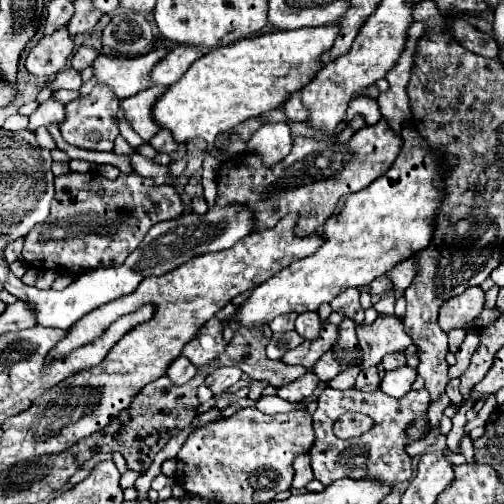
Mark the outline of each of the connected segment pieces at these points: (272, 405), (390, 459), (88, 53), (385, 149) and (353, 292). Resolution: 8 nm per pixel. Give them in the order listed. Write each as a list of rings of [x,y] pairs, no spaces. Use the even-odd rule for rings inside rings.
[[[265,396],[257,402],[257,410],[265,412],[265,414],[277,414],[277,412],[293,412],[293,410],[305,410],[305,402],[299,404],[291,404],[285,402],[279,396]]]
[[[325,388],[319,396],[319,406],[313,414],[313,428],[315,428],[315,444],[309,452],[311,456],[311,468],[315,472],[315,478],[329,486],[335,480],[351,478],[351,480],[375,480],[383,484],[397,486],[401,482],[407,482],[411,478],[411,458],[405,452],[405,428],[421,414],[425,414],[429,408],[429,394],[423,390],[407,392],[403,398],[391,398],[381,388],[375,392],[363,392],[357,388],[349,390],[335,390]],[[323,400],[331,400],[323,406]],[[358,412],[367,414],[373,418],[373,428],[365,432],[359,438],[341,440],[333,433],[335,420],[347,413]]]
[[[81,46],[75,56],[71,58],[71,68],[75,68],[77,72],[85,70],[87,66],[91,66],[91,62],[99,56],[99,52],[95,48],[87,48],[87,46]]]
[[[385,120],[375,126],[363,126],[349,142],[317,142],[311,138],[295,138],[293,148],[285,160],[273,168],[265,168],[261,158],[243,152],[221,162],[217,174],[217,204],[241,204],[253,212],[253,232],[275,226],[285,214],[299,212],[295,236],[315,234],[325,220],[335,212],[341,196],[367,188],[373,180],[383,176],[401,150],[401,138],[389,128]]]
[[[347,288],[347,292],[341,292],[331,300],[331,308],[335,312],[345,314],[347,318],[353,318],[355,324],[363,322],[363,308],[359,306],[359,290],[357,288]]]

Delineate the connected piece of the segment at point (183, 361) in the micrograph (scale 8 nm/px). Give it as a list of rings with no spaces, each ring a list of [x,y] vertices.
[[[185,356],[175,358],[175,360],[169,364],[169,368],[167,368],[167,378],[171,378],[173,384],[185,384],[185,382],[189,382],[195,374],[197,374],[197,368],[195,368]]]

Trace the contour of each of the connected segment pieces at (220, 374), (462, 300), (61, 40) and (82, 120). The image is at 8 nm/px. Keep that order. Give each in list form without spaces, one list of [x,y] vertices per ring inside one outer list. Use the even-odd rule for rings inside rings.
[[[225,366],[225,368],[219,368],[219,370],[211,372],[211,374],[207,376],[205,384],[207,384],[207,388],[209,388],[215,396],[219,396],[219,394],[223,394],[227,388],[231,388],[235,382],[239,382],[241,374],[243,374],[243,372],[241,372],[239,368],[235,368],[235,366]]]
[[[479,286],[467,288],[467,292],[447,300],[447,304],[439,310],[439,326],[443,332],[449,332],[453,328],[463,328],[467,322],[475,320],[483,310],[483,290]]]
[[[59,28],[49,36],[43,36],[27,54],[25,68],[35,76],[53,76],[61,72],[73,50],[73,40],[67,28]]]
[[[97,84],[89,94],[79,96],[77,100],[73,100],[65,106],[65,120],[59,124],[59,130],[61,130],[63,138],[77,148],[111,152],[113,142],[119,136],[117,110],[119,110],[119,98],[107,86]]]

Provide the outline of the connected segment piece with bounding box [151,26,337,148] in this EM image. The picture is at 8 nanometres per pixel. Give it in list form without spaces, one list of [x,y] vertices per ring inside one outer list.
[[[317,26],[293,32],[269,32],[215,48],[195,60],[181,80],[155,100],[153,120],[159,128],[169,130],[175,142],[203,138],[211,148],[221,132],[247,118],[279,108],[291,92],[309,84],[319,70],[319,56],[333,46],[335,38],[335,26]]]

